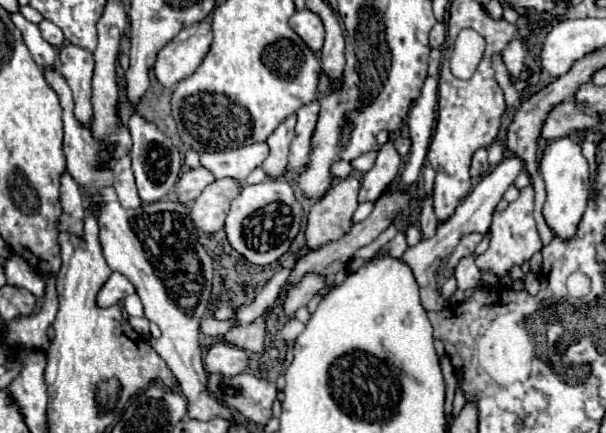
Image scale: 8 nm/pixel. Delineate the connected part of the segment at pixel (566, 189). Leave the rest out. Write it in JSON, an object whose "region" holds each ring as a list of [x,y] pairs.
{"region":[[[560,138],[560,140],[550,142],[540,160],[540,172],[546,182],[546,192],[548,192],[548,200],[542,210],[544,220],[554,232],[554,236],[566,242],[574,238],[578,224],[582,220],[582,214],[586,210],[586,202],[588,202],[588,188],[590,188],[588,162],[580,152],[580,144],[572,142],[570,138]]]}

